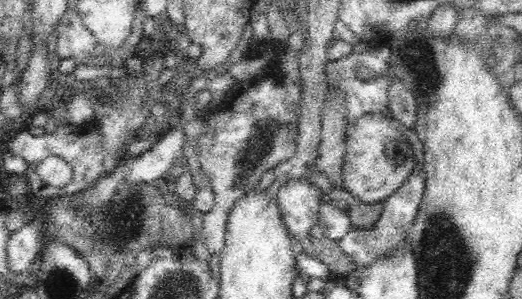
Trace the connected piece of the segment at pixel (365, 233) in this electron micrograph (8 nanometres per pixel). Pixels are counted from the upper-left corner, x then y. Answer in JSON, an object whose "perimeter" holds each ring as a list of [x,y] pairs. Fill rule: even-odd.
{"perimeter":[[[416,163],[414,169],[410,171],[408,179],[394,191],[383,202],[383,211],[380,217],[376,220],[374,225],[370,228],[355,228],[351,226],[348,233],[339,239],[342,251],[351,259],[356,262],[357,267],[364,267],[372,261],[376,261],[378,257],[388,255],[392,249],[396,249],[404,239],[407,238],[408,230],[414,223],[417,211],[419,210],[421,200],[425,188],[425,173],[422,164]]]}

